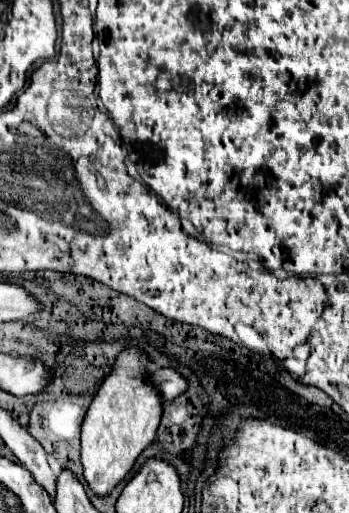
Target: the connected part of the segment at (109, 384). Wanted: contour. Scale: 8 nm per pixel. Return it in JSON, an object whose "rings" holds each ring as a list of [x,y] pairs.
{"rings":[[[124,350],[112,374],[100,384],[84,418],[80,460],[84,480],[96,496],[108,496],[132,470],[142,450],[154,442],[162,416],[162,398],[156,388],[144,380],[148,364],[148,358],[142,356],[140,350]]]}

